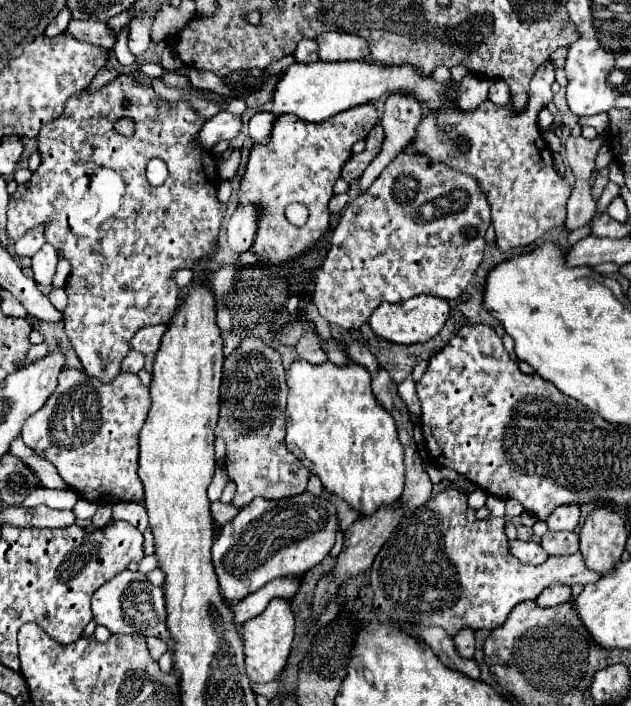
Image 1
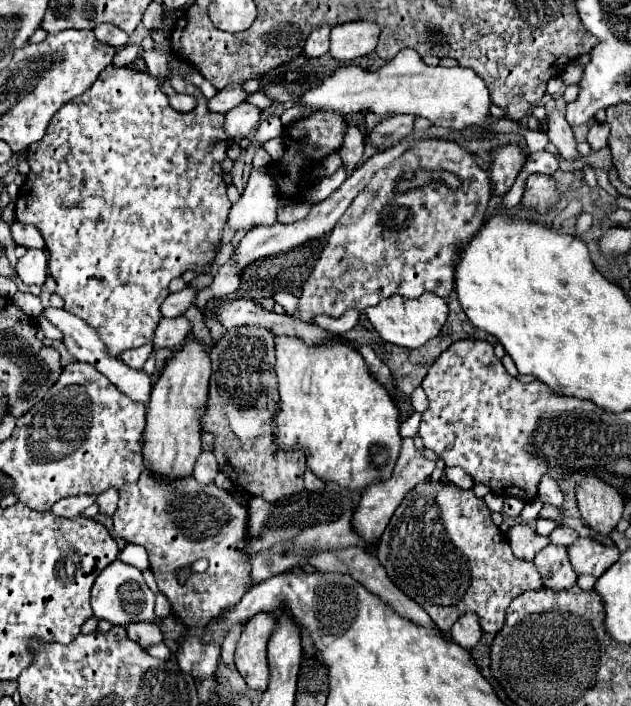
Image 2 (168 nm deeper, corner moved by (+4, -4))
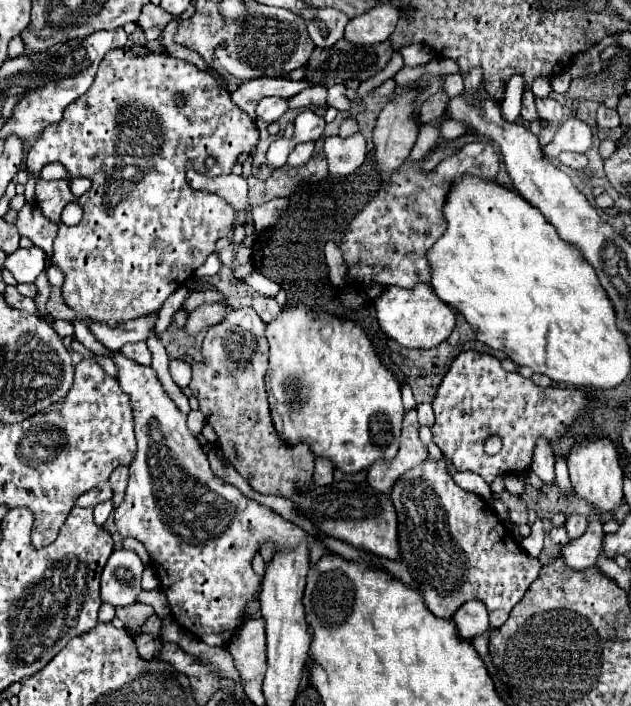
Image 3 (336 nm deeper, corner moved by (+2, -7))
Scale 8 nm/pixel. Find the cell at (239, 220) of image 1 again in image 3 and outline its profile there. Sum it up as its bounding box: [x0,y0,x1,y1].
[266,138,296,168]

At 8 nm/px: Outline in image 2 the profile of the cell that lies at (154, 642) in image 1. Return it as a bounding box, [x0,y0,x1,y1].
[126,623,164,649]

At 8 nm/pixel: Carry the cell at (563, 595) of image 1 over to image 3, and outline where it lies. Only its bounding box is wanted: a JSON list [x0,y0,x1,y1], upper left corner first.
[560,514,604,568]

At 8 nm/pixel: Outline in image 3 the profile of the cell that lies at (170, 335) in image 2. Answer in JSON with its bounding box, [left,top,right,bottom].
[184,302,226,336]

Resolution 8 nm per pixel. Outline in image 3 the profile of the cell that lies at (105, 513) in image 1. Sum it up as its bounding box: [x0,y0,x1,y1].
[110,466,128,506]

